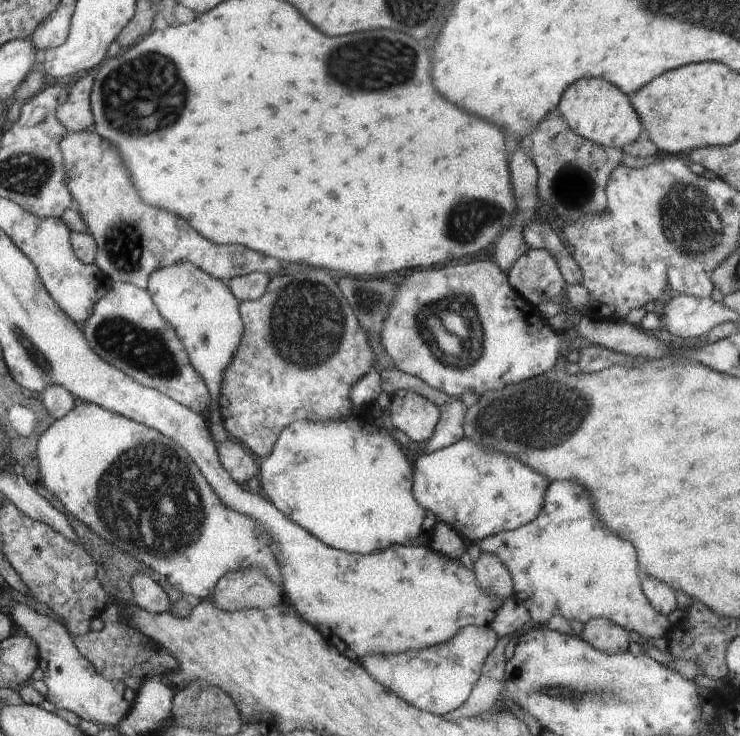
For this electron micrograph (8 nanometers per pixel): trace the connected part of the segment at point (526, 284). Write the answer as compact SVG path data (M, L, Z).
M529 249L514 264L507 275L510 286L535 308L542 302L563 301L568 289L568 284L560 270L559 260L554 253L547 250Z

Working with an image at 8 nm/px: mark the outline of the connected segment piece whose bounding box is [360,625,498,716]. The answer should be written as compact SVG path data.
M466 625L446 642L396 654L372 653L360 662L372 680L420 710L445 715L466 702L486 657L496 648L498 636L487 626Z

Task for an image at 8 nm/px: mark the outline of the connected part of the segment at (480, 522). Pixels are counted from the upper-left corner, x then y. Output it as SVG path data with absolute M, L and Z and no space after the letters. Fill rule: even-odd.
M462 437L443 449L426 453L413 466L416 502L449 524L468 544L532 522L551 482L512 455L484 449Z

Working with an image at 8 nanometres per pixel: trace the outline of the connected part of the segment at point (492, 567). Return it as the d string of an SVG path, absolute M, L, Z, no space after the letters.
M482 553L475 562L475 579L478 586L491 593L502 604L514 596L514 586L511 574L498 560L497 556Z

